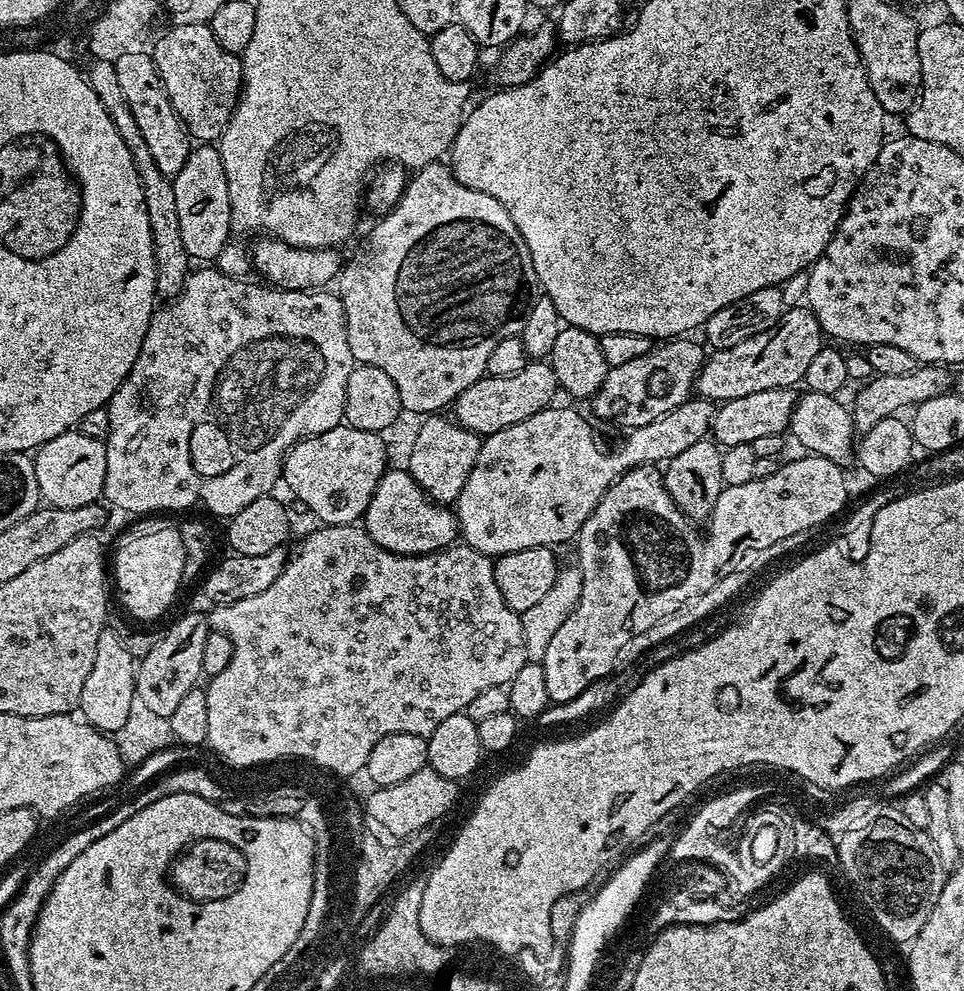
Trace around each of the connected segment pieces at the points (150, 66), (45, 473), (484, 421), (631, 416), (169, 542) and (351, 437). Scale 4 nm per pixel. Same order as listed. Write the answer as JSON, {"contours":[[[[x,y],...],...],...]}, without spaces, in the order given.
{"contours":[[[[142,51],[121,56],[115,60],[115,66],[116,77],[122,86],[122,98],[126,98],[126,106],[130,106],[130,114],[134,114],[138,130],[142,130],[142,138],[146,138],[146,146],[150,146],[150,154],[154,154],[158,170],[162,170],[162,174],[169,178],[176,176],[186,163],[190,151],[190,137],[180,123],[174,106],[170,106],[170,98],[158,78],[156,63],[147,51]]],[[[80,431],[63,432],[58,438],[48,438],[41,448],[35,449],[32,465],[38,478],[40,498],[45,505],[74,510],[74,506],[90,506],[103,497],[106,482],[104,440]]],[[[530,362],[522,370],[518,370],[518,374],[510,374],[510,378],[485,374],[478,382],[474,382],[474,386],[466,386],[466,390],[462,390],[460,397],[451,405],[450,412],[456,423],[470,430],[475,436],[485,438],[497,434],[500,430],[506,430],[515,423],[523,422],[531,415],[538,414],[539,411],[553,407],[555,396],[558,396],[558,385],[551,363]]],[[[673,338],[657,343],[646,354],[642,354],[642,358],[634,358],[622,366],[609,368],[602,386],[598,386],[598,390],[590,398],[593,414],[608,424],[617,424],[624,428],[623,430],[647,426],[662,418],[662,414],[670,414],[674,406],[682,406],[682,402],[686,402],[693,395],[696,379],[706,359],[705,345],[700,344],[695,344],[692,338]]],[[[140,518],[120,536],[116,544],[116,572],[114,568],[114,588],[120,591],[120,600],[127,615],[136,622],[156,620],[168,612],[168,607],[176,600],[180,588],[184,584],[182,570],[186,566],[186,550],[182,550],[182,534],[175,523],[167,524],[164,518]]],[[[341,422],[334,430],[298,440],[284,457],[282,484],[320,519],[321,525],[356,524],[389,467],[384,439],[381,433],[349,428]]]]}

